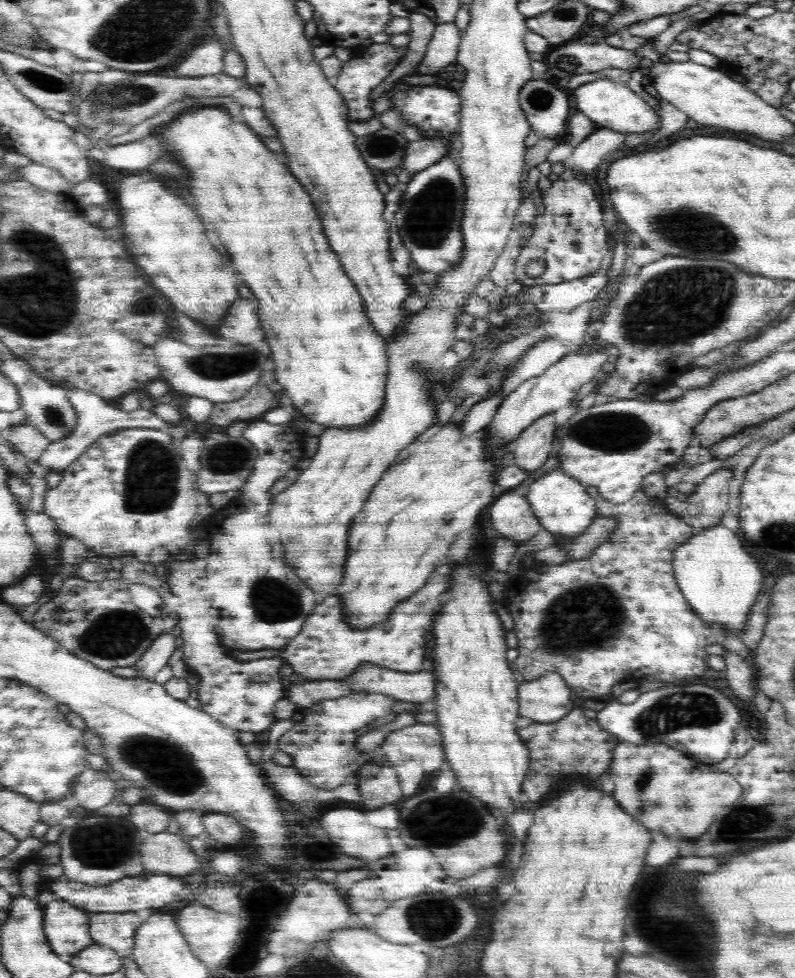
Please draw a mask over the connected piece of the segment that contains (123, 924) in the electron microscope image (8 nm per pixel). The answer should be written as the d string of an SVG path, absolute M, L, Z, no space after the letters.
M136 912L88 913L88 928L93 944L111 948L121 959L133 954L136 930L142 924L144 920Z

